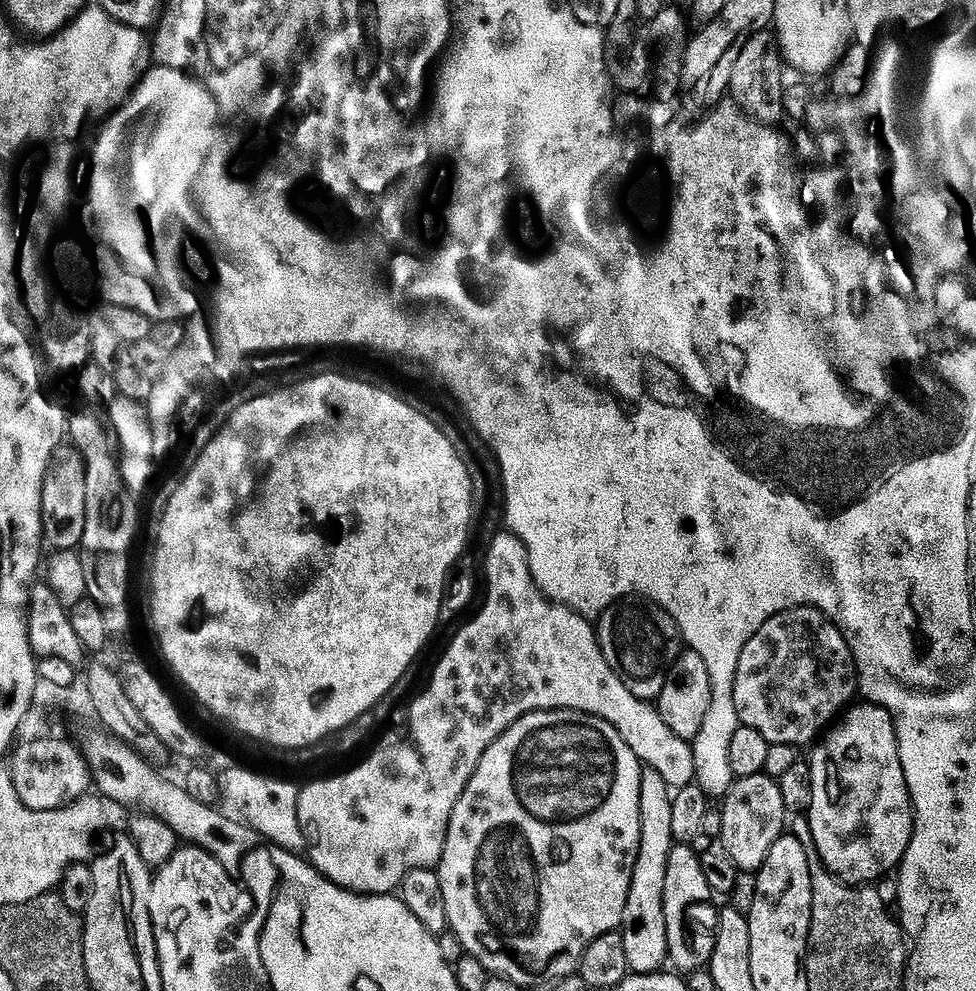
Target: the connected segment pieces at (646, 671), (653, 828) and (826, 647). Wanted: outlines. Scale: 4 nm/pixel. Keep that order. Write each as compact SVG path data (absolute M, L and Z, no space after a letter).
M625 598L611 604L595 621L596 640L602 654L618 674L622 686L638 698L652 702L666 682L668 667L682 651L680 631L666 610L643 598Z
M641 767L638 782L638 858L634 858L634 874L630 874L630 890L626 894L624 923L619 929L622 947L626 949L629 973L654 972L665 967L668 959L666 946L666 918L662 918L662 881L666 878L666 858L673 846L670 830L672 792L658 770Z
M807 606L803 608L787 608L770 618L766 618L766 622L762 622L762 626L758 626L758 630L754 630L754 634L750 634L746 646L742 646L742 654L738 654L738 666L734 670L734 710L738 714L741 725L758 730L758 733L762 734L762 737L768 740L772 746L777 746L777 744L804 744L807 740L812 739L812 741L815 741L839 717L845 705L853 699L851 696L855 697L857 692L856 663L846 638L842 638L838 626L833 620L823 616L817 608Z

